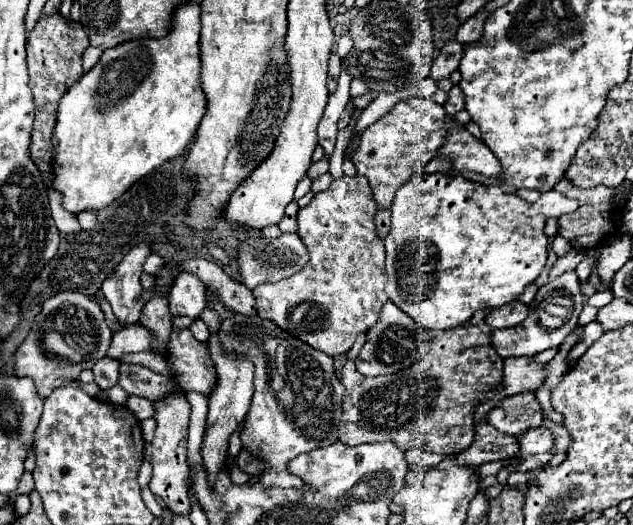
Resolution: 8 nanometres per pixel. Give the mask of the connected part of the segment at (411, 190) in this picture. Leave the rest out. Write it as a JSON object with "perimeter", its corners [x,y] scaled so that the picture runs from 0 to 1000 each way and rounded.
{"perimeter":[[[687,328],[687,331],[656,331],[649,335],[630,362],[627,373],[621,381],[618,392],[618,438],[608,450],[608,476],[611,476],[611,499],[608,499],[608,526],[611,526],[611,545],[608,556],[618,568],[618,575],[624,583],[630,583],[637,594],[643,594],[662,621],[675,625],[675,629],[706,629],[706,625],[719,625],[731,613],[738,613],[754,590],[769,590],[769,587],[788,587],[807,571],[817,571],[829,545],[845,537],[845,530],[855,522],[855,514],[861,510],[864,499],[864,450],[858,442],[861,430],[861,415],[858,411],[839,411],[836,408],[839,389],[823,381],[817,370],[810,366],[798,366],[788,354],[766,354],[757,347],[744,347],[744,343],[712,343],[706,339],[700,328]]]}

